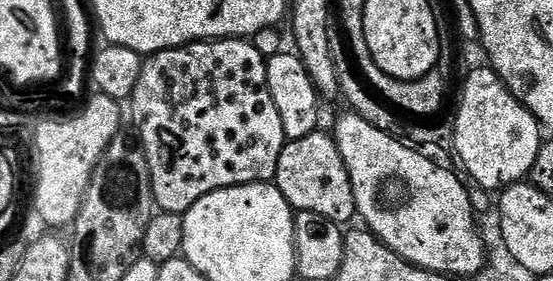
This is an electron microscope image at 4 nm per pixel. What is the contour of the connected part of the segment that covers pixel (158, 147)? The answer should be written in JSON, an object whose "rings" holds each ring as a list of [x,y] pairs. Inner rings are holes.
{"rings":[[[218,38],[216,40],[206,40],[203,42],[189,42],[185,46],[180,46],[179,48],[171,48],[170,50],[164,50],[158,54],[148,55],[141,63],[141,75],[139,76],[139,84],[135,88],[133,97],[131,99],[131,105],[133,105],[133,118],[137,121],[137,134],[141,139],[139,139],[139,145],[142,150],[144,150],[147,156],[147,164],[151,168],[151,180],[153,181],[153,200],[158,211],[166,210],[172,214],[184,215],[186,210],[190,210],[197,201],[203,196],[207,196],[211,192],[216,190],[222,190],[228,186],[250,186],[252,182],[263,182],[266,184],[272,183],[277,176],[277,169],[279,168],[279,156],[283,152],[283,148],[286,144],[286,136],[283,132],[283,120],[279,120],[279,111],[275,108],[275,100],[271,100],[271,92],[265,89],[265,81],[267,80],[267,68],[265,63],[267,61],[266,55],[260,54],[255,47],[252,46],[252,41],[243,38]]]}

